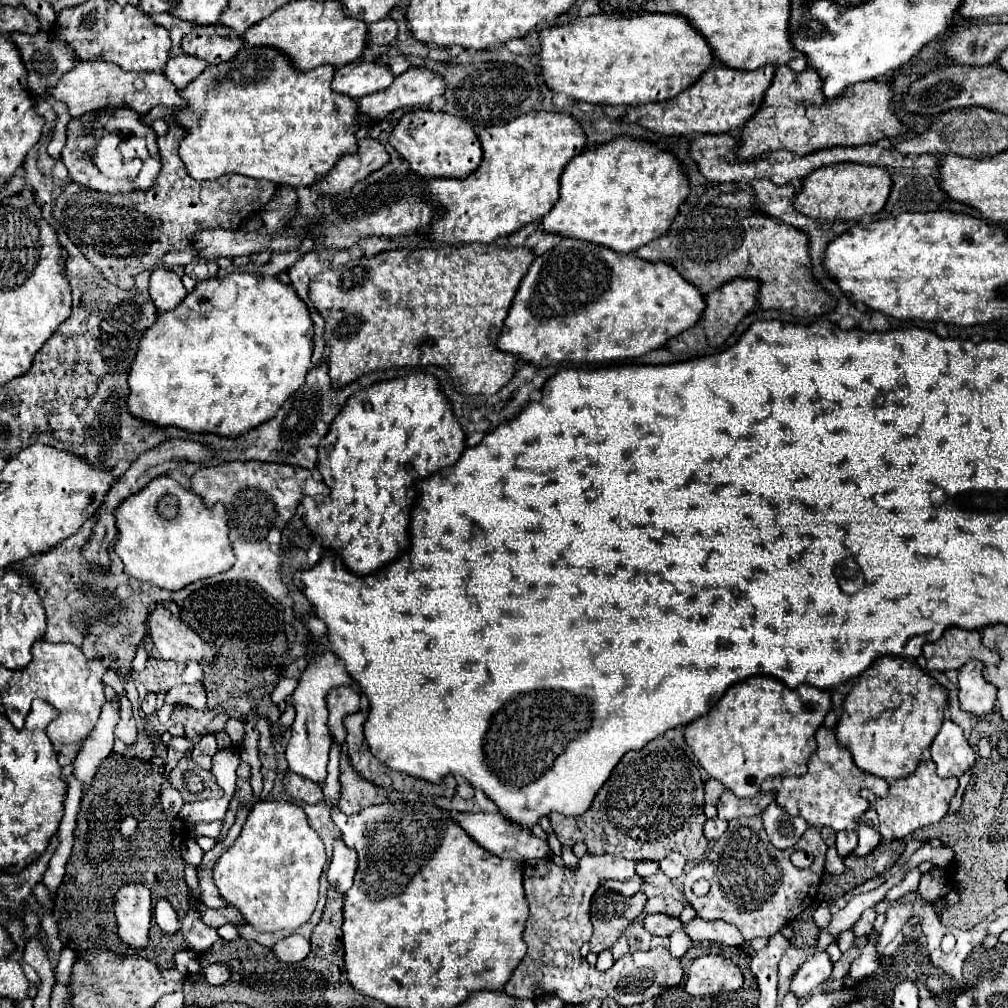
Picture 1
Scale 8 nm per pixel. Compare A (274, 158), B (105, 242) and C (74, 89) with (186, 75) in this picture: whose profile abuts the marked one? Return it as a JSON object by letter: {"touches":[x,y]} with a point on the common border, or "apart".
{"A":{"touches":[194,79]},"B":"apart","C":{"touches":[171,81]}}

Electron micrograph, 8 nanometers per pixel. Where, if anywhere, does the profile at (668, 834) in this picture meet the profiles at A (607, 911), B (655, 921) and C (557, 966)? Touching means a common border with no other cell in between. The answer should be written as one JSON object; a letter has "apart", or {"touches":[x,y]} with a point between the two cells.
{"A":"apart","B":"apart","C":{"touches":[613,855]}}

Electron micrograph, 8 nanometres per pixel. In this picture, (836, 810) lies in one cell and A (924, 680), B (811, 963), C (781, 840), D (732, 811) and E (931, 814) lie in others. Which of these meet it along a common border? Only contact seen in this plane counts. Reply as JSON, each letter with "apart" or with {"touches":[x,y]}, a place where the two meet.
{"A":{"touches":[855,762]},"B":"apart","C":{"touches":[792,815]},"D":{"touches":[768,792]},"E":{"touches":[882,796]}}

